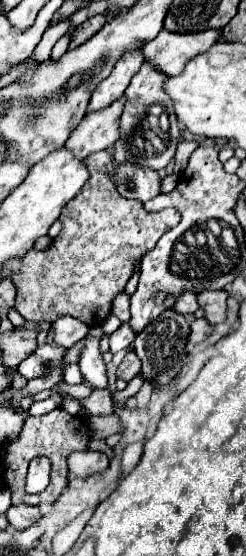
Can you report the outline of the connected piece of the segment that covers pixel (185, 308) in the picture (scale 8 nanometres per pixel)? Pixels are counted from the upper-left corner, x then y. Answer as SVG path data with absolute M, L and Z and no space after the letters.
M185 292L185 294L179 296L179 300L175 302L173 310L177 310L179 314L195 314L195 312L199 310L197 294L193 294L193 292Z

